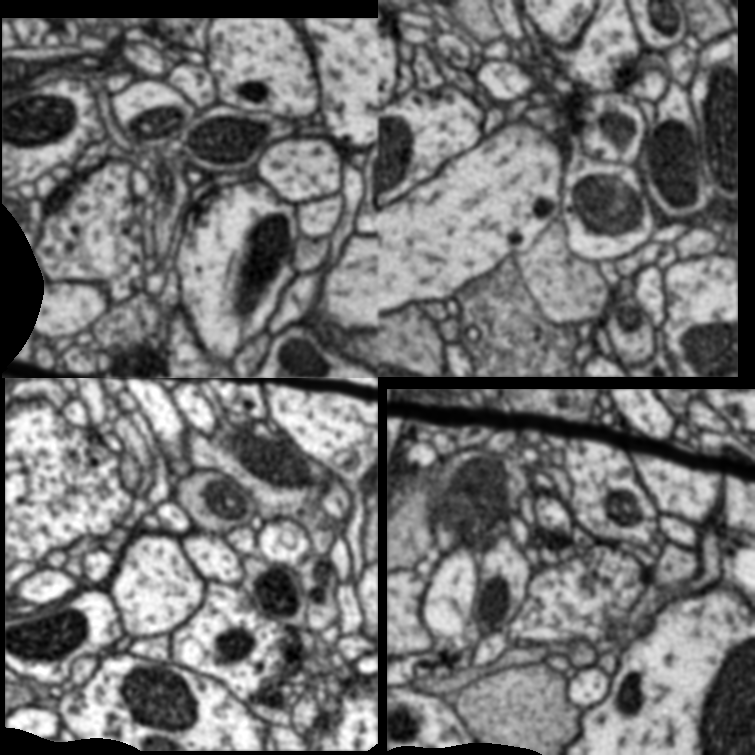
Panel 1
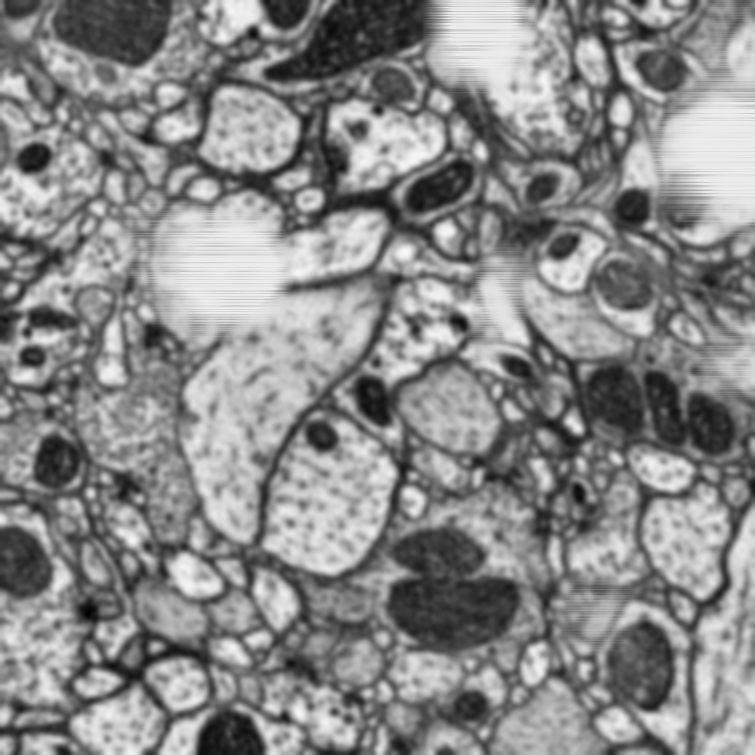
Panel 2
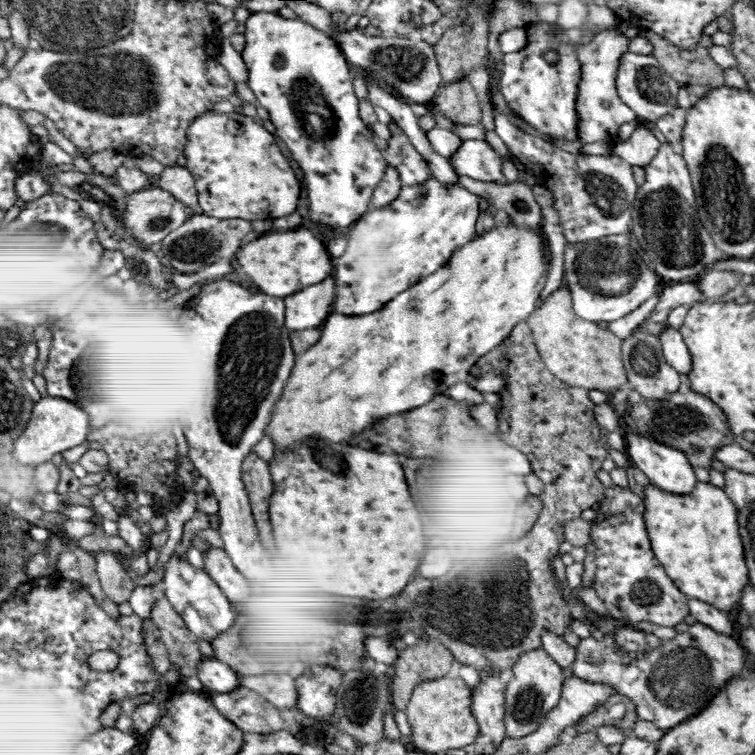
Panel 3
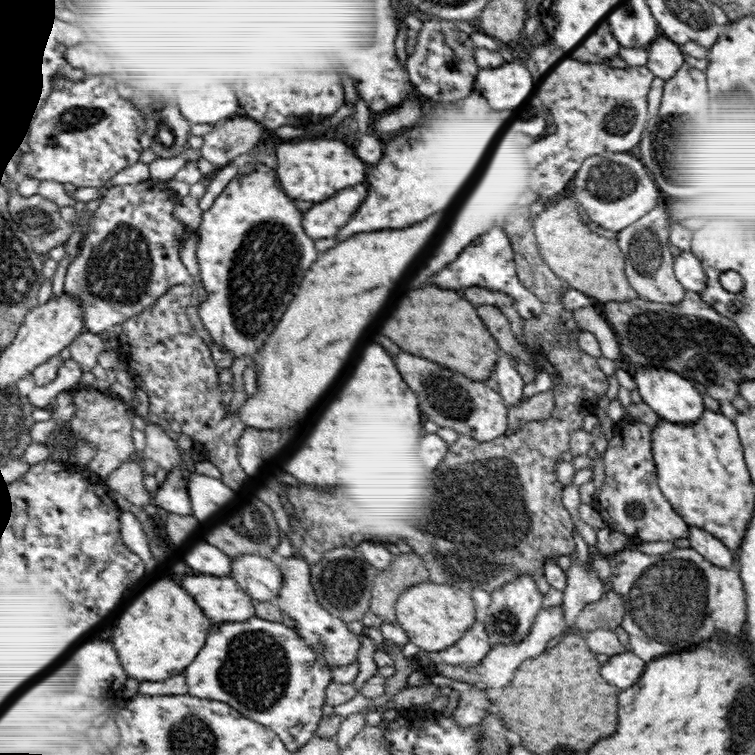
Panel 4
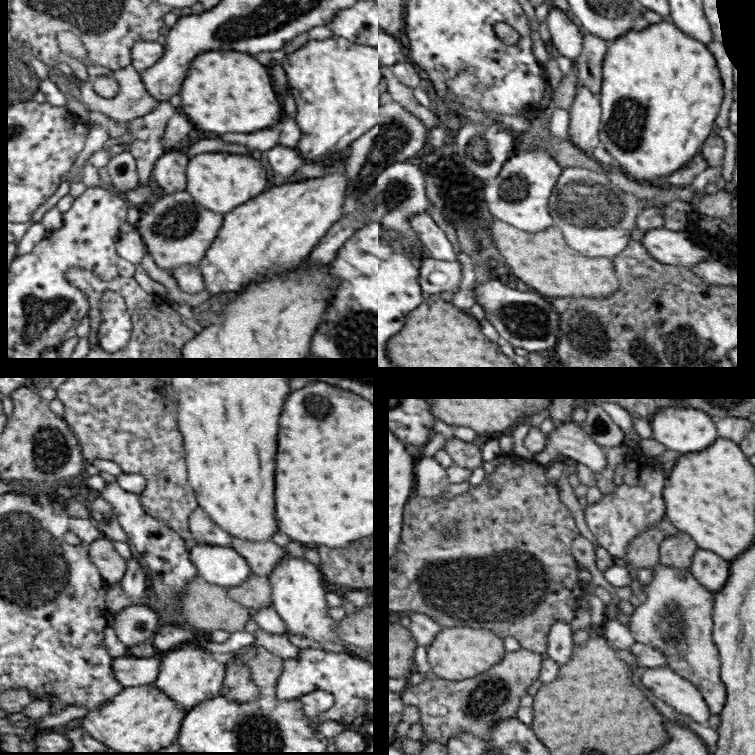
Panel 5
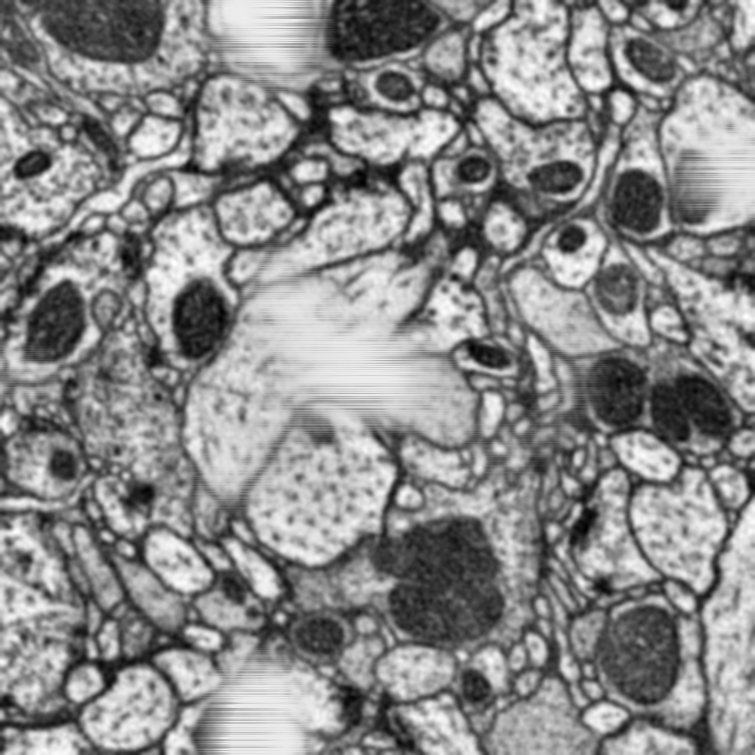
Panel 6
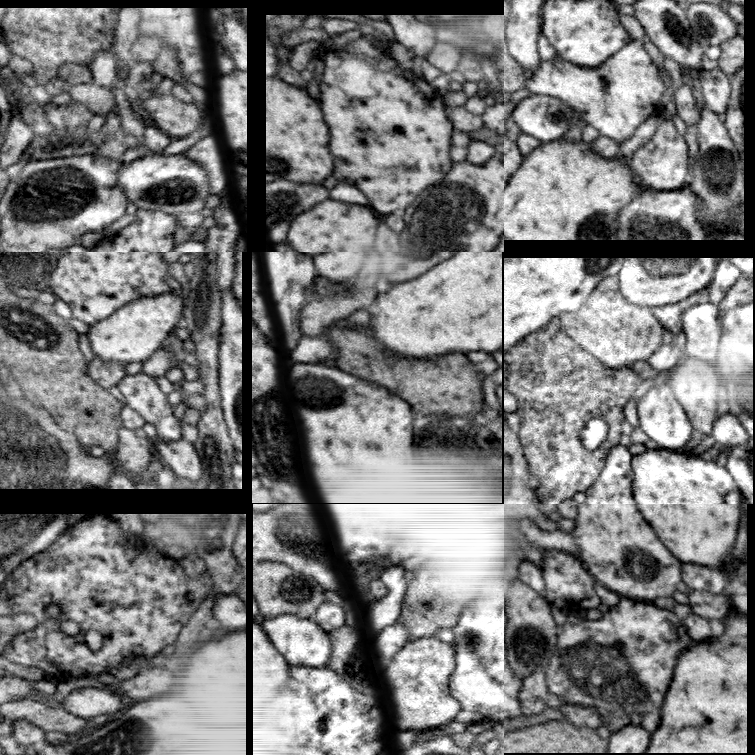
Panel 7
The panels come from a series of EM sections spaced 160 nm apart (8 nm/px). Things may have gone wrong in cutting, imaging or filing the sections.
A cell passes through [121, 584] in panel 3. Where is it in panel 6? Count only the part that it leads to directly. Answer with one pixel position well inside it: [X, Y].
[105, 586]

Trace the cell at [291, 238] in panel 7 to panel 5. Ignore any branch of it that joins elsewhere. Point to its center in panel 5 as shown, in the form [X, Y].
[221, 182]

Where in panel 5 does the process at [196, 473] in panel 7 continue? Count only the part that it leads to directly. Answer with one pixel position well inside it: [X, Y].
[219, 566]

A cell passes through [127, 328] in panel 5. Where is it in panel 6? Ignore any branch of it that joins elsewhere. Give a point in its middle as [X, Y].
[53, 328]

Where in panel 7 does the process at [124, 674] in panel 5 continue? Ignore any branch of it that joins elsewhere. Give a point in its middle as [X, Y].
[85, 703]

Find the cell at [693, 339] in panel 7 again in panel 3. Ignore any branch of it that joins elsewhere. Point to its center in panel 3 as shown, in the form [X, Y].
[675, 352]

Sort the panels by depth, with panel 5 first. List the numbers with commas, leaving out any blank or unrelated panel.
5, 2, 6, 4, 3, 1, 7

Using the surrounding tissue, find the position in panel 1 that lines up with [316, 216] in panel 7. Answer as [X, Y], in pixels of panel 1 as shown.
[289, 146]

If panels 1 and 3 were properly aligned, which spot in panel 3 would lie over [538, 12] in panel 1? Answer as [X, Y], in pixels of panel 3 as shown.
[519, 89]

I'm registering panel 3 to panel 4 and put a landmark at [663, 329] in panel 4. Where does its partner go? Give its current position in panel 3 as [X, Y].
[663, 418]

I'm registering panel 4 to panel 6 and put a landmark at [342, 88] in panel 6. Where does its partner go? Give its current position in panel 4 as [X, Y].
[402, 48]

